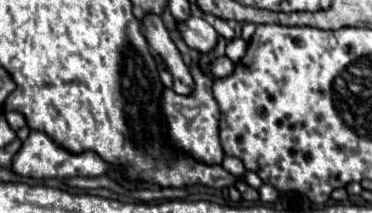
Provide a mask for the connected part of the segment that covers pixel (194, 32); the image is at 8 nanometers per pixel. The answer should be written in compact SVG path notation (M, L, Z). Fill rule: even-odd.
M189 17L185 21L177 21L177 31L191 49L201 53L213 51L219 41L217 31L203 17Z

